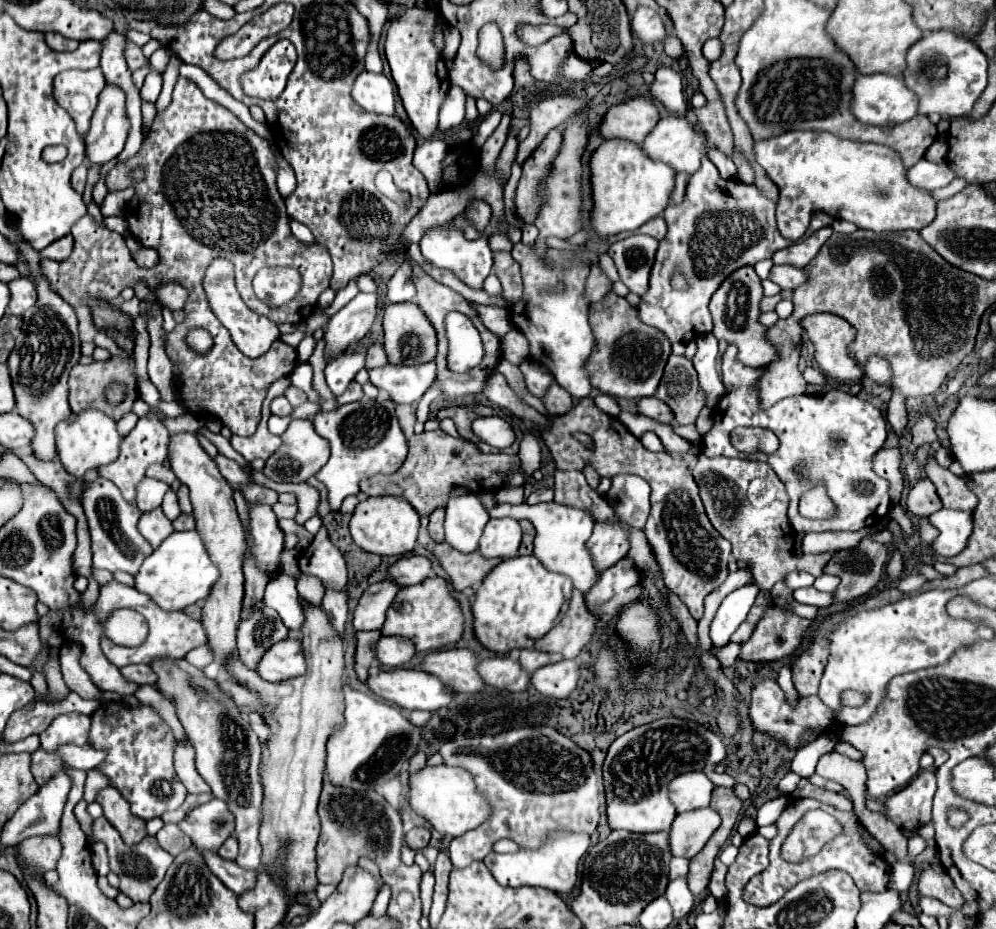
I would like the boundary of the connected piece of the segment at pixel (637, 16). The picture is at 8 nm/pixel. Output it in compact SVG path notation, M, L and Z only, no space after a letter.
M639 6L631 18L631 30L643 42L659 42L665 32L665 22L657 10L649 6Z

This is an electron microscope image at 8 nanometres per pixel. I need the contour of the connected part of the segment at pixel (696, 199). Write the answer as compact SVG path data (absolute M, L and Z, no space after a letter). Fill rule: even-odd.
M709 158L691 174L685 200L667 206L665 220L667 236L659 242L649 292L639 304L639 318L661 330L671 342L687 344L701 334L709 334L713 330L709 300L721 282L735 270L755 266L755 262L771 258L777 250L793 244L793 240L781 236L775 224L775 202L761 194L757 186L723 180ZM677 270L687 280L687 288L683 290L671 286L671 278Z

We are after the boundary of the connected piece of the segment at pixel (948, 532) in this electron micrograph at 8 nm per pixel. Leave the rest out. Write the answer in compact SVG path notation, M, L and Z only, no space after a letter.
M941 508L939 512L929 516L929 522L939 528L937 540L931 544L931 548L937 552L937 542L949 544L949 542L967 542L969 540L969 530L973 526L973 512L965 510L951 510L951 508Z

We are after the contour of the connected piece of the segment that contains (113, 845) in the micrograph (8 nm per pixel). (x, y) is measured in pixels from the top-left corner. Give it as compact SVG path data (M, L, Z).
M99 818L93 822L93 838L107 846L111 872L115 872L119 876L119 892L129 896L133 902L149 902L157 884L161 882L167 868L171 866L173 856L169 852L161 850L161 846L157 846L157 840L153 836L145 836L145 840L141 840L133 846L125 844L121 840L119 832L107 822L107 818Z

